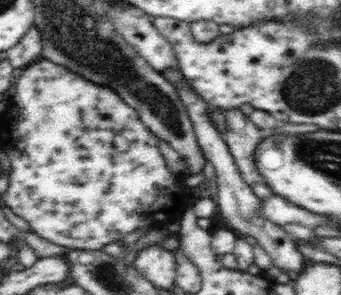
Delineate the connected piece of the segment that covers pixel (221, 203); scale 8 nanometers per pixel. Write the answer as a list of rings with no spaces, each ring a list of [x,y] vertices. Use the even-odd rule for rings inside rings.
[[[170,68],[162,70],[161,75],[170,82],[175,90],[178,92],[180,101],[184,104],[186,111],[188,112],[189,118],[192,120],[193,128],[196,134],[196,140],[199,149],[203,153],[203,157],[208,159],[214,166],[216,175],[216,185],[218,188],[218,204],[219,212],[222,214],[222,219],[229,225],[237,229],[241,233],[245,233],[250,236],[250,239],[254,239],[263,249],[265,249],[266,255],[272,260],[272,263],[282,271],[285,271],[288,275],[294,276],[300,275],[306,267],[304,262],[304,256],[296,248],[296,244],[293,242],[293,236],[288,234],[284,228],[264,219],[259,215],[259,207],[261,199],[258,198],[252,192],[250,184],[246,184],[240,175],[240,170],[236,166],[234,156],[230,153],[223,135],[220,134],[218,128],[214,128],[214,122],[210,120],[210,105],[204,101],[199,94],[197,94],[193,88],[190,88],[188,81],[183,77],[183,74],[179,68]]]

